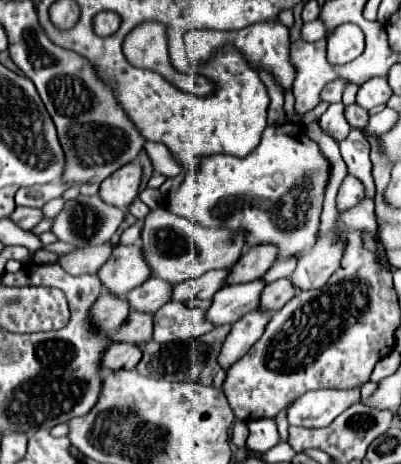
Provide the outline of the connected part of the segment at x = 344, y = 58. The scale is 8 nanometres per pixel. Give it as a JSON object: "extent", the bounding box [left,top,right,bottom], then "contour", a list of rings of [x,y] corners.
{"extent":[329,24,365,64],"contour":[[[341,24],[333,30],[333,40],[329,40],[329,62],[331,64],[347,64],[363,52],[365,38],[361,28],[355,24]]]}

